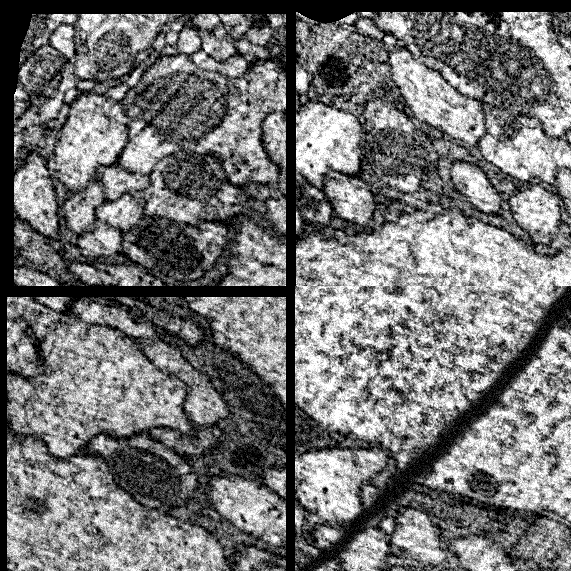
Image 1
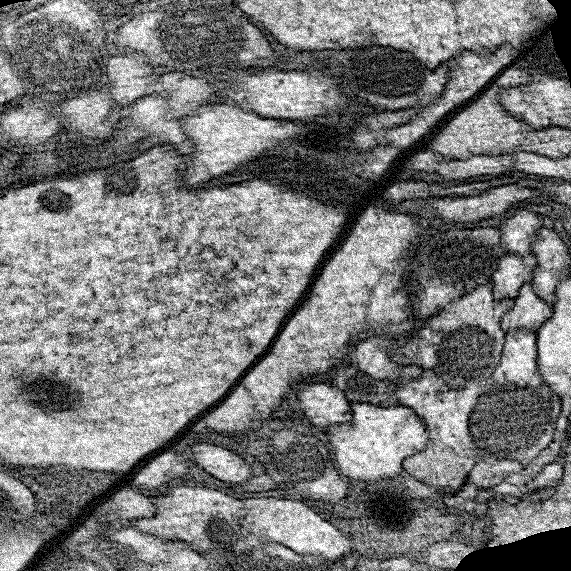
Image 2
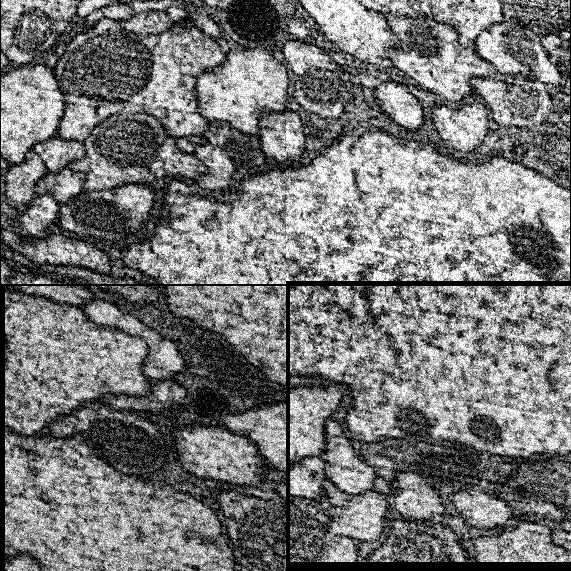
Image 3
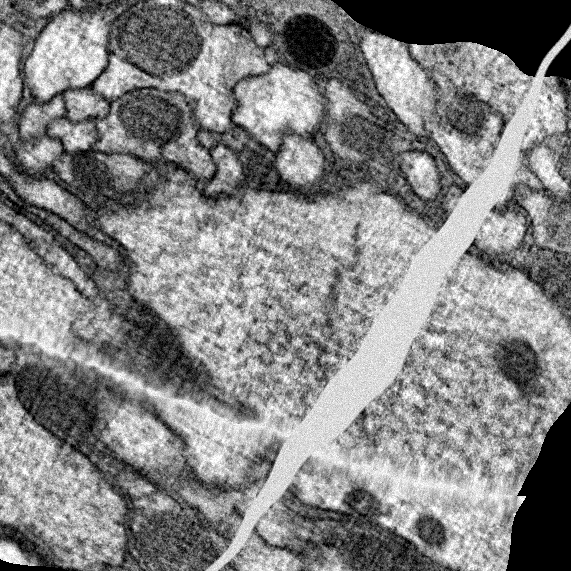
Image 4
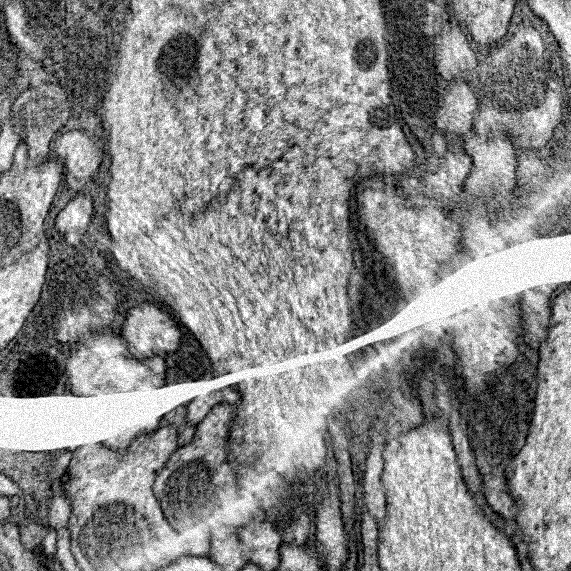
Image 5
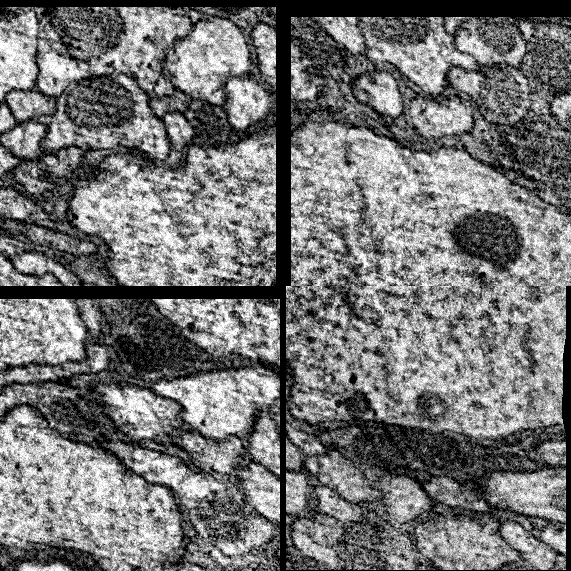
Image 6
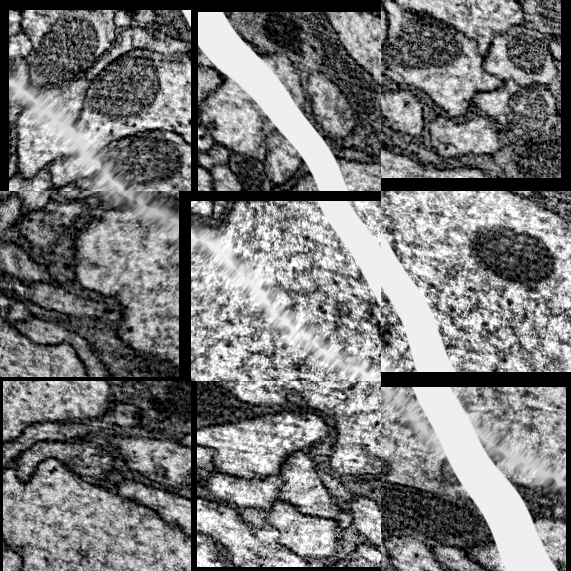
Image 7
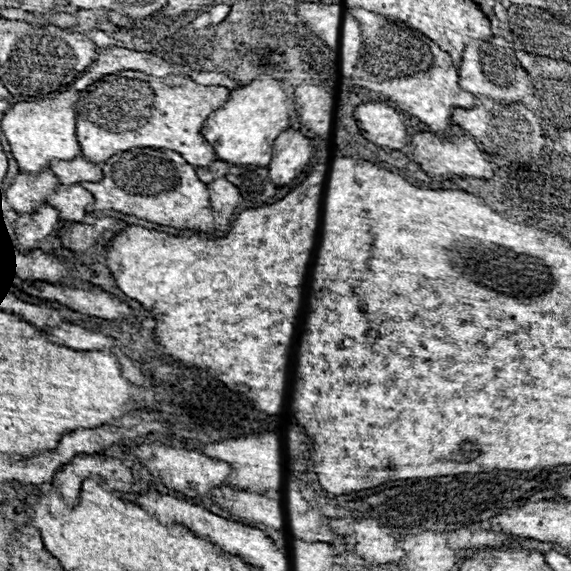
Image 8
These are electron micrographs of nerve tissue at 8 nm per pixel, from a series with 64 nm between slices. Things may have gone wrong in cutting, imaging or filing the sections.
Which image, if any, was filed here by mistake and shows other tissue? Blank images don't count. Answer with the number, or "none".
none

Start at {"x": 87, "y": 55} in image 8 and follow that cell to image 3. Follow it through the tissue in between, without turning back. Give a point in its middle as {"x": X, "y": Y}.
{"x": 35, "y": 8}

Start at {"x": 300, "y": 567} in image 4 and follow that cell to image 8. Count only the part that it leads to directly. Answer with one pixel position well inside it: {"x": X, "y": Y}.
{"x": 306, "y": 563}

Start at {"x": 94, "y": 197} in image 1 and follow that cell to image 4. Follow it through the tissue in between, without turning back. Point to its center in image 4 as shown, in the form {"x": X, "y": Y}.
{"x": 37, "y": 117}

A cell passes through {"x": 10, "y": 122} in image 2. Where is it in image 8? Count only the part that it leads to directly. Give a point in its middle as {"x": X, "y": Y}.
{"x": 426, "y": 553}

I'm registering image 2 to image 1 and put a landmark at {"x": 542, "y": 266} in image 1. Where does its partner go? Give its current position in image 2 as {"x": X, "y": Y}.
{"x": 145, "y": 444}

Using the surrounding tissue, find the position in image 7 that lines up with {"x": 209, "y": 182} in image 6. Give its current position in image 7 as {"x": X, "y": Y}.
{"x": 253, "y": 239}

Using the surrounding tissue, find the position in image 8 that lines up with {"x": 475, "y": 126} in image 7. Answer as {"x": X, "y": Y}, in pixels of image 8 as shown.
{"x": 462, "y": 146}

